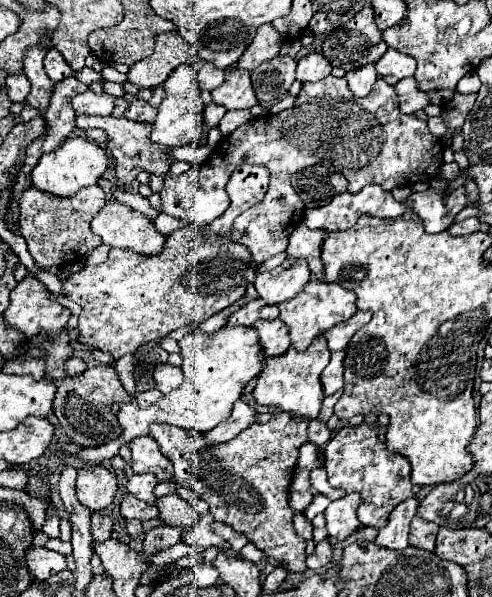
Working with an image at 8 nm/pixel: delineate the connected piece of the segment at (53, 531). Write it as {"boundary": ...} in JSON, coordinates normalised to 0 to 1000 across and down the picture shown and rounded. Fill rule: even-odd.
{"boundary":[[[102,846],[102,849],[98,849],[98,869],[93,869],[89,883],[85,883],[85,889],[89,889],[98,899],[106,899],[106,903],[122,899],[122,883],[118,883],[122,869],[110,863],[110,853],[114,853],[110,846]]]}

